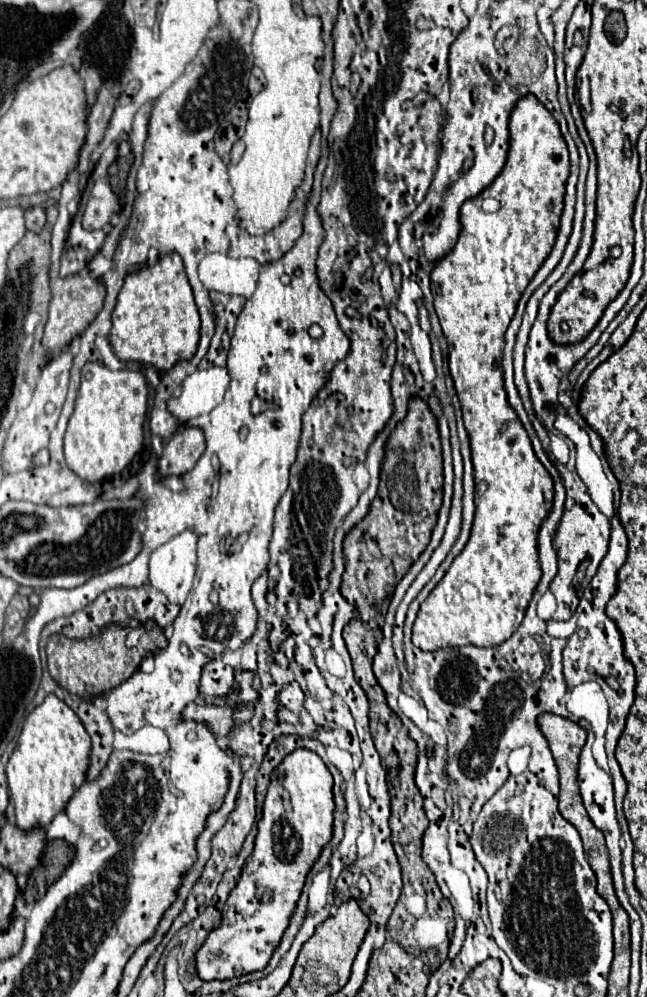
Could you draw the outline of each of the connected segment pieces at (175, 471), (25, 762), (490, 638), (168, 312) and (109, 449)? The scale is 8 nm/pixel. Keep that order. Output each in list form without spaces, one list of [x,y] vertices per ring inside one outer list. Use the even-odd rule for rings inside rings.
[[[184,427],[180,431],[176,431],[170,441],[164,447],[164,453],[158,461],[158,473],[162,477],[168,475],[184,475],[188,473],[196,461],[200,459],[200,455],[204,453],[204,433],[200,431],[200,427]]]
[[[48,695],[46,701],[28,715],[16,749],[6,765],[8,789],[16,807],[16,825],[20,829],[32,831],[36,827],[48,827],[52,819],[64,811],[68,799],[72,799],[86,781],[90,751],[92,739],[82,721],[58,697]]]
[[[522,97],[510,115],[510,151],[502,173],[478,197],[460,207],[462,233],[456,247],[432,271],[434,307],[448,341],[450,376],[462,403],[464,425],[470,437],[474,481],[476,481],[476,517],[464,551],[454,559],[436,589],[422,603],[412,629],[412,643],[422,651],[438,651],[450,647],[496,647],[520,627],[526,607],[540,581],[538,531],[544,515],[552,511],[554,481],[538,461],[530,437],[522,427],[516,411],[508,403],[502,371],[504,331],[508,329],[522,291],[532,281],[544,259],[552,251],[556,231],[560,227],[560,211],[564,209],[564,187],[570,175],[568,147],[552,113],[534,97]],[[494,197],[500,203],[496,213],[482,211],[482,199]]]
[[[170,253],[158,259],[156,265],[140,267],[136,273],[126,275],[124,287],[118,295],[118,303],[112,311],[112,331],[110,345],[120,361],[136,361],[144,367],[154,367],[156,371],[170,371],[178,361],[190,361],[198,349],[200,341],[200,313],[194,303],[190,283],[184,273],[184,265],[178,253]]]
[[[86,363],[76,399],[76,409],[70,417],[64,455],[68,467],[86,483],[96,483],[116,473],[122,473],[144,445],[144,421],[148,411],[148,385],[136,367],[110,371],[102,363]]]

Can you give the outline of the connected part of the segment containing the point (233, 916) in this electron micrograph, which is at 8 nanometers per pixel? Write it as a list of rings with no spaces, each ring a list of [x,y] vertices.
[[[296,749],[282,761],[282,767],[284,779],[276,781],[272,777],[254,853],[246,859],[242,877],[224,905],[222,925],[208,935],[196,953],[196,971],[204,981],[226,981],[262,971],[268,965],[290,925],[306,875],[332,839],[334,779],[324,761],[308,749]]]

